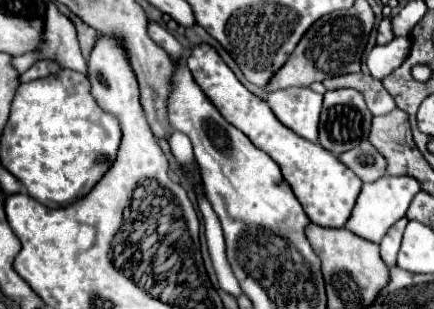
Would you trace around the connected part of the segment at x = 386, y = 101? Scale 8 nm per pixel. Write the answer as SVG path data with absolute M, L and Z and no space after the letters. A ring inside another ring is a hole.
M352 73L352 75L338 75L332 79L324 79L322 81L326 89L342 89L342 87L352 87L356 91L360 91L366 99L368 109L372 111L372 115L386 115L392 109L396 109L396 103L392 99L392 95L384 89L384 85L374 79L372 75L364 75L364 73Z

